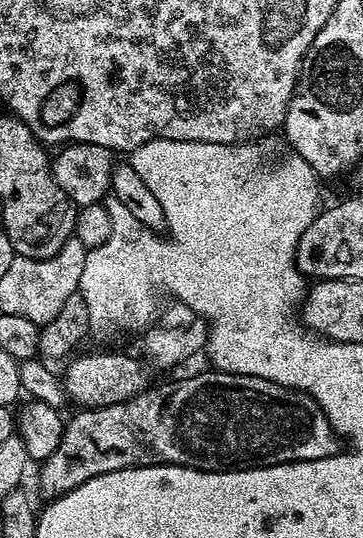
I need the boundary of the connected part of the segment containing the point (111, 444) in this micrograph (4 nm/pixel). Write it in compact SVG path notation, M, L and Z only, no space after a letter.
M215 368L209 369L209 374L196 374L193 378L180 378L177 382L164 382L161 386L153 385L138 396L126 400L122 404L84 408L71 419L67 419L64 435L58 448L46 459L39 463L40 490L47 496L68 494L74 488L86 484L92 478L97 478L110 472L128 470L132 466L189 466L195 470L243 470L250 466L277 466L287 462L305 462L306 460L322 460L332 454L341 453L342 442L337 431L332 429L330 420L322 412L320 405L308 394L301 394L299 390L291 390L282 384L274 384L270 380L262 380L258 376L245 374L230 374Z

